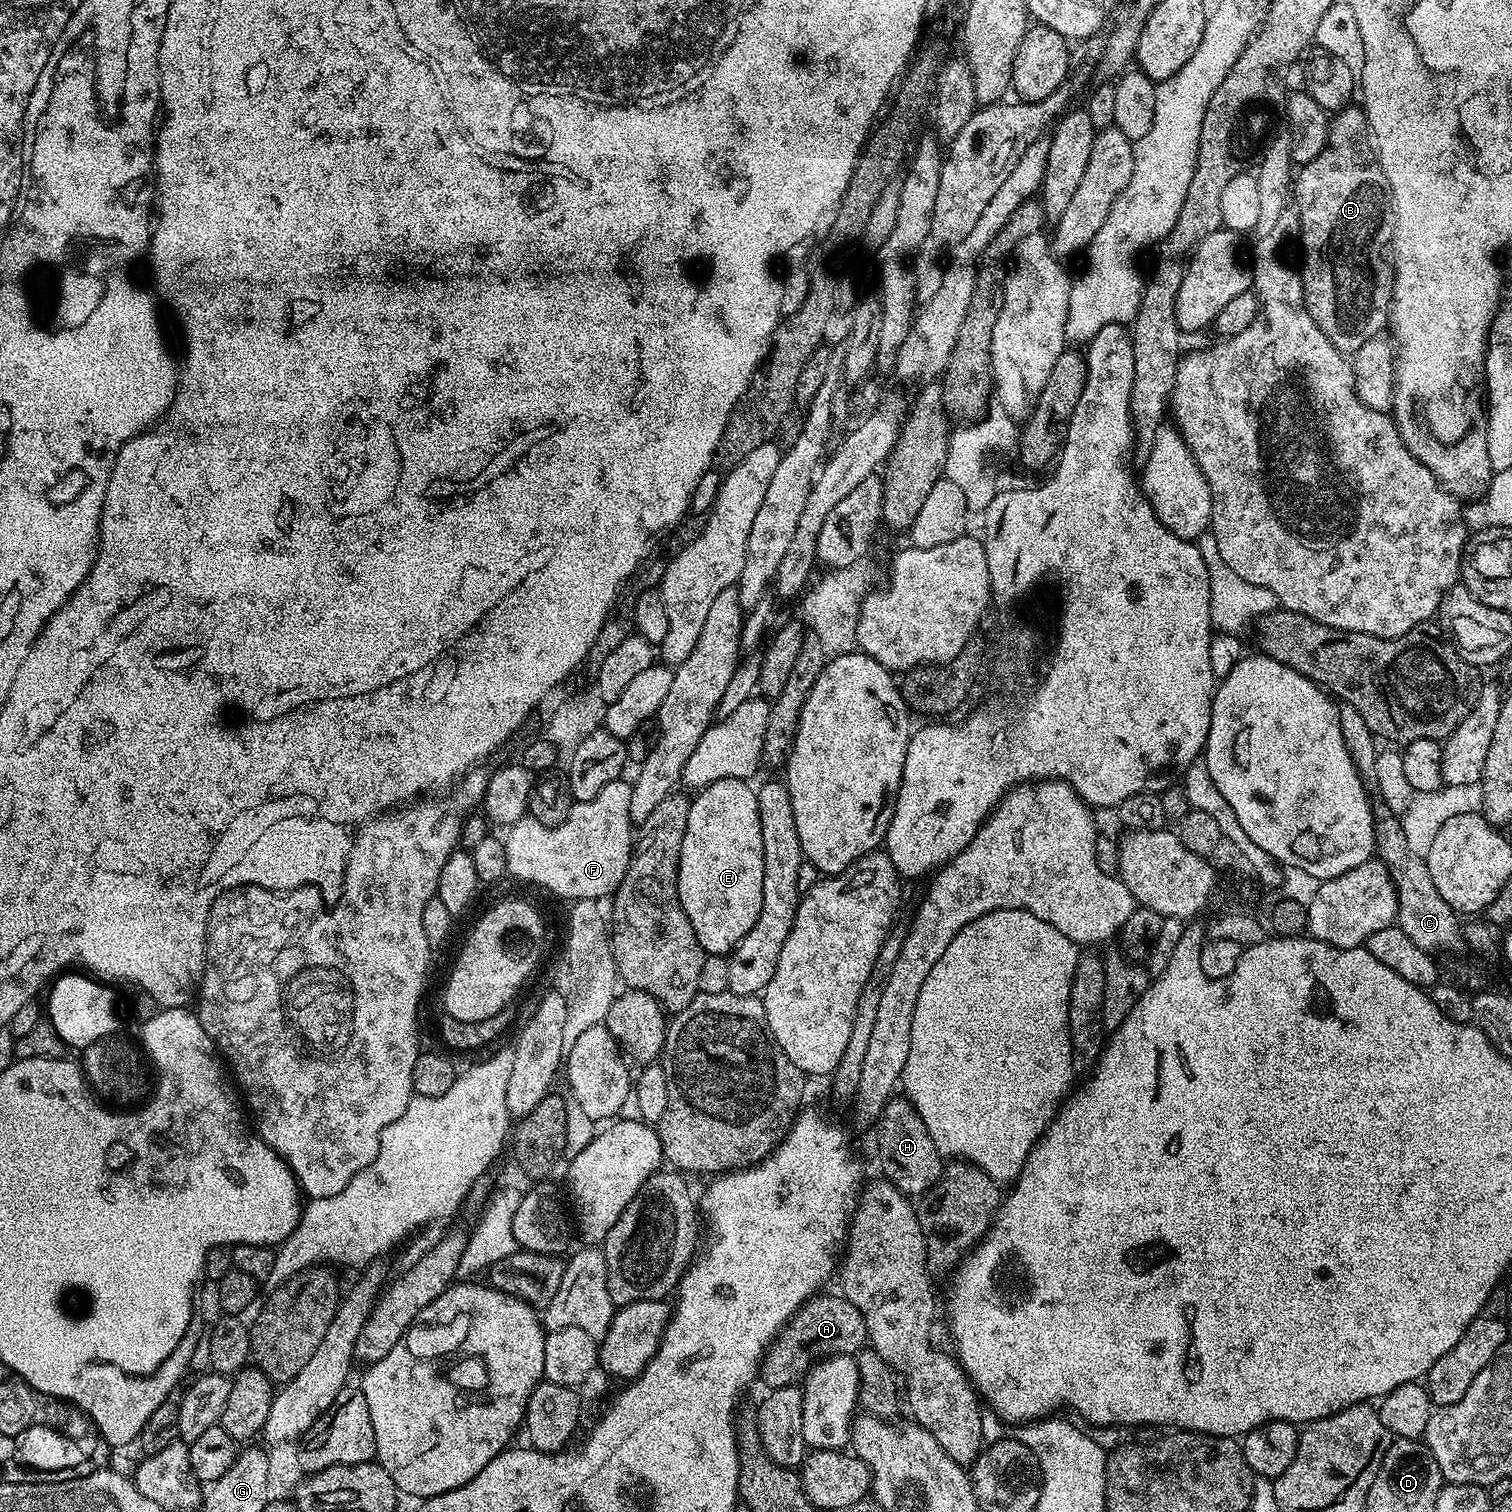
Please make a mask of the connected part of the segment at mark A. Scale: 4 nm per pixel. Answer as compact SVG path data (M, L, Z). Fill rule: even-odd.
M817 1294L807 1300L766 1349L758 1373L759 1379L764 1379L765 1389L799 1385L816 1361L826 1356L852 1356L868 1344L866 1322L858 1306L843 1294L824 1295Z

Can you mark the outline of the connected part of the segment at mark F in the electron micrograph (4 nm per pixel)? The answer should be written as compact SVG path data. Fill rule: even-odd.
M621 778L610 782L610 786L602 786L602 790L594 798L573 803L566 822L556 828L542 826L530 815L525 815L516 824L507 829L504 837L506 850L506 866L511 879L525 880L528 884L537 884L556 896L565 896L568 902L582 899L603 901L603 896L611 897L616 888L626 878L626 870L632 861L634 851L634 821L630 818L631 783Z

